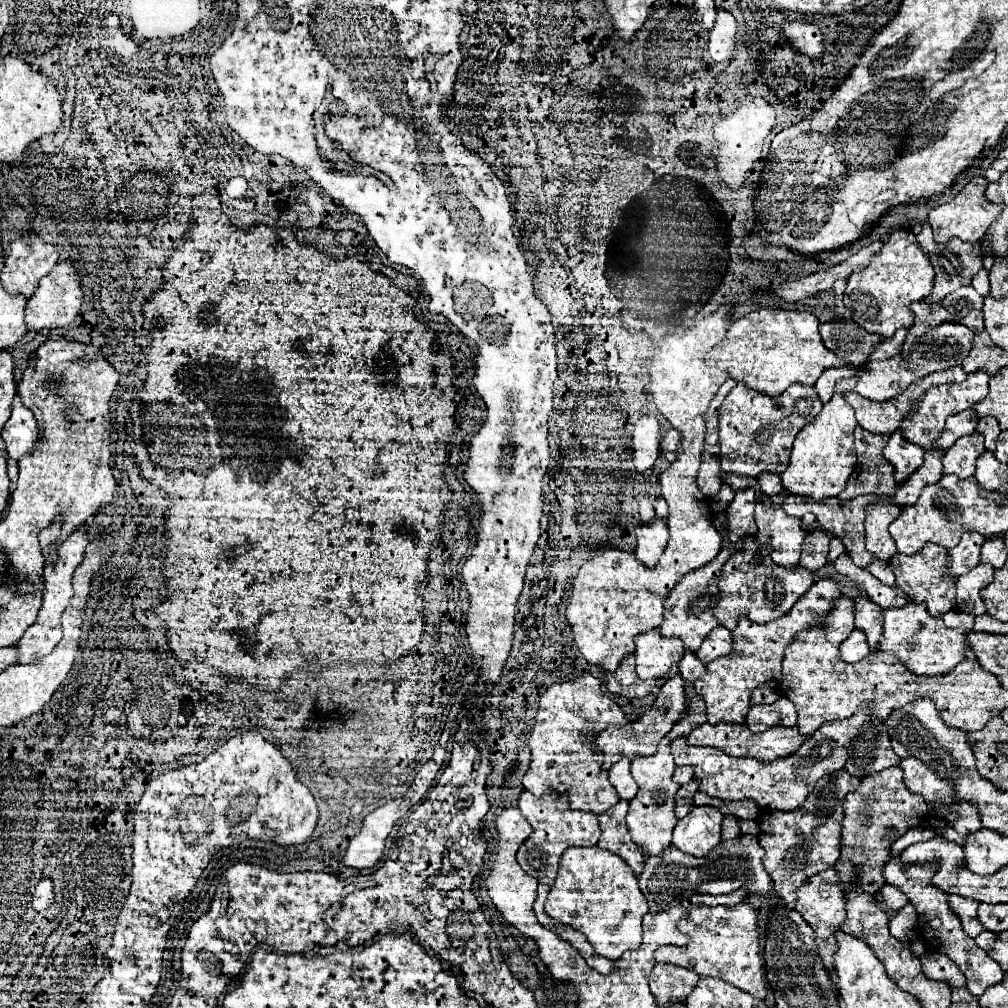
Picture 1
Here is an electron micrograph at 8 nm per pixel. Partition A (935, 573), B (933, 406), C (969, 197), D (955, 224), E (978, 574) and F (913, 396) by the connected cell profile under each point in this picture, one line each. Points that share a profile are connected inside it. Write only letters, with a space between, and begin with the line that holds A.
A
B
C D
E
F

